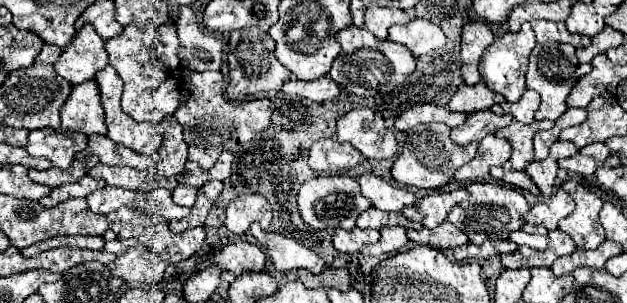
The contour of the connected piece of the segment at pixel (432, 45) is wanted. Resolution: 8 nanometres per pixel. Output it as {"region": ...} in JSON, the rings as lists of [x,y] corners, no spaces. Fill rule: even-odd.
{"region":[[[416,18],[404,26],[392,26],[390,40],[408,46],[414,56],[424,56],[446,44],[442,28],[424,18]]]}

